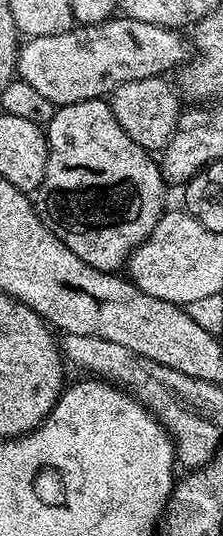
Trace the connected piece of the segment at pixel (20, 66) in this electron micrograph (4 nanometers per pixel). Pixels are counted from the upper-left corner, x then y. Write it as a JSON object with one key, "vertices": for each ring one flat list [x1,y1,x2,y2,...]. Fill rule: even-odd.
{"vertices":[[113,16,106,22,93,26,77,25,58,36,38,36,28,38,16,55,16,72,19,81,31,84,41,96,46,96,56,107,78,104,86,100,104,98,111,95,122,84,130,80,146,80,167,75,167,70,175,71,190,57,190,46,179,29,146,24,127,16]]}

